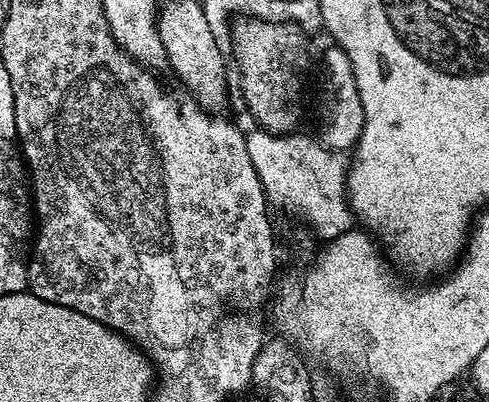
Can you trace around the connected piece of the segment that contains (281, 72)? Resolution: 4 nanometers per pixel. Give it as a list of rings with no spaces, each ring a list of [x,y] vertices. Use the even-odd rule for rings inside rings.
[[[250,17],[239,22],[230,28],[229,43],[235,46],[243,103],[264,131],[275,135],[292,134],[303,115],[303,74],[307,71],[308,36],[293,23],[268,23],[265,19]]]

